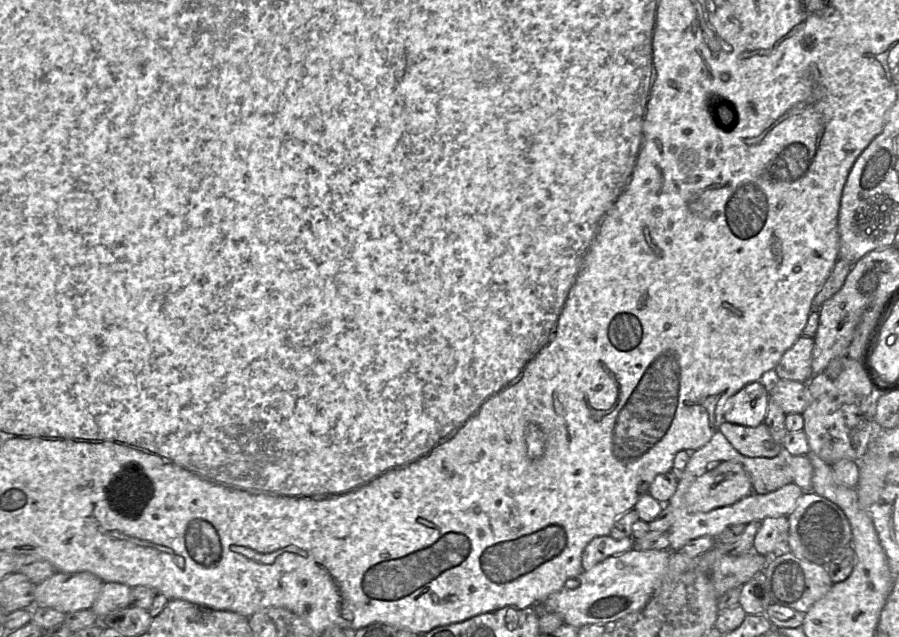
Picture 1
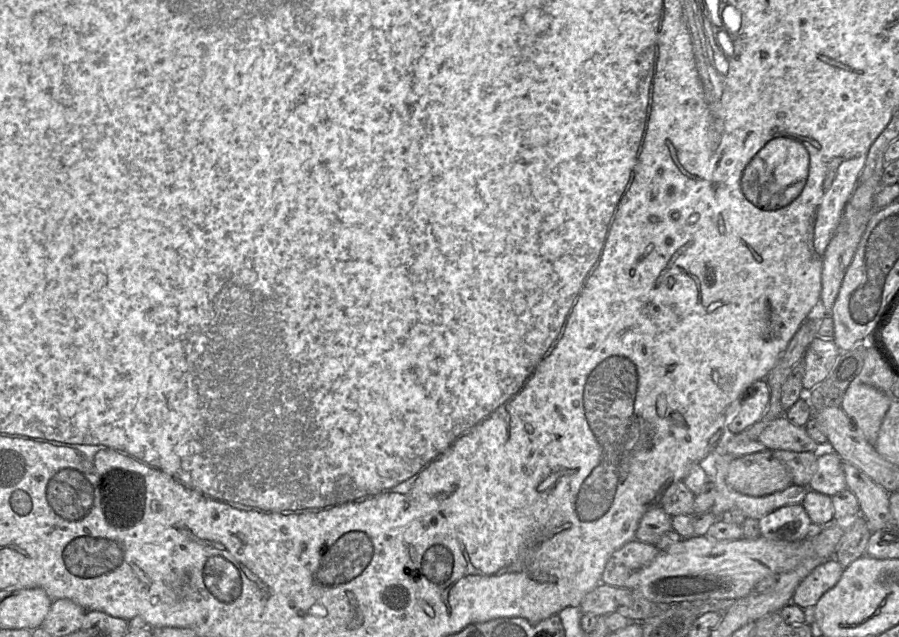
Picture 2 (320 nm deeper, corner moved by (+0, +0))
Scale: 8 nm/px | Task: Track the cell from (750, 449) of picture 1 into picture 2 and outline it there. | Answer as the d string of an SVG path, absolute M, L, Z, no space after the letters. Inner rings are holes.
M784 415L771 421L758 437L766 450L787 450L793 452L816 452L819 453L823 447L819 446L806 432L804 426L792 424Z

